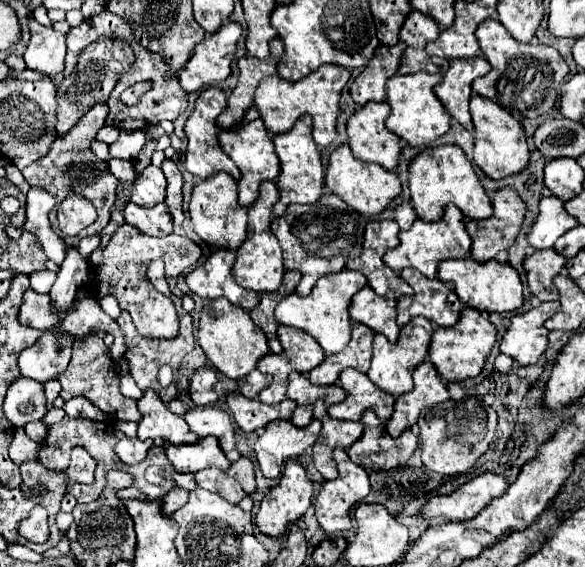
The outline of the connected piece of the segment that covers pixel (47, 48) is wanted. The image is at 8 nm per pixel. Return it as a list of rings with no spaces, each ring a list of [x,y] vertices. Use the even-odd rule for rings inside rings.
[[[33,17],[29,21],[31,41],[23,55],[29,69],[39,71],[43,77],[55,77],[65,69],[65,35],[51,27],[39,25]]]

